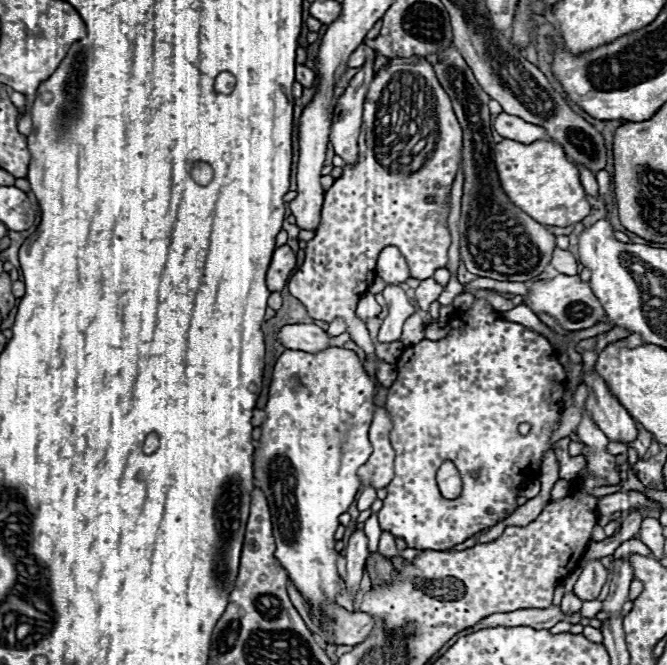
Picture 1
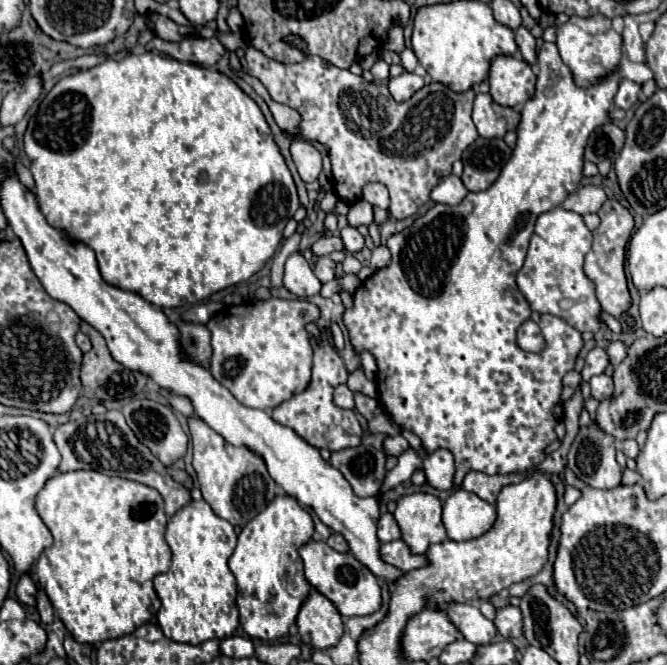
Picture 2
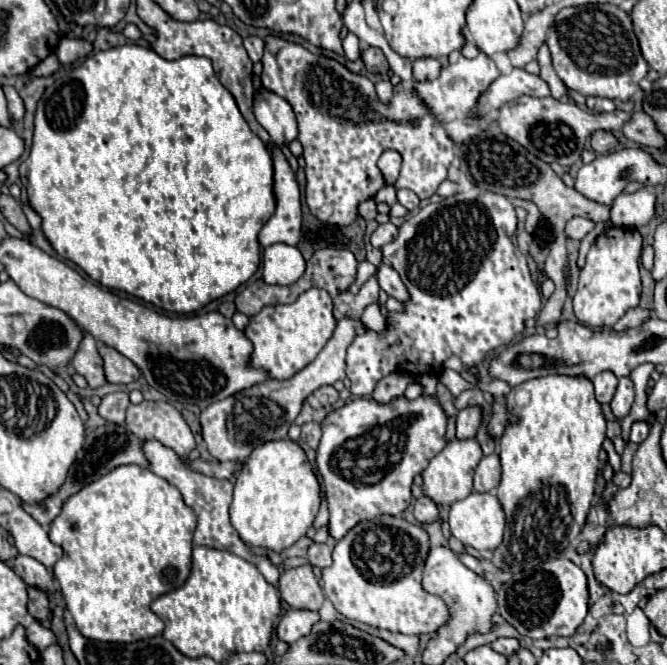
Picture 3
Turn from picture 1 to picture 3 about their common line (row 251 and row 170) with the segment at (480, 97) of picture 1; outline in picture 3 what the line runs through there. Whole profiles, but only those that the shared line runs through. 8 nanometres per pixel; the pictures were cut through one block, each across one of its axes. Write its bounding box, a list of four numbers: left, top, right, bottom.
[456,130,610,326]

